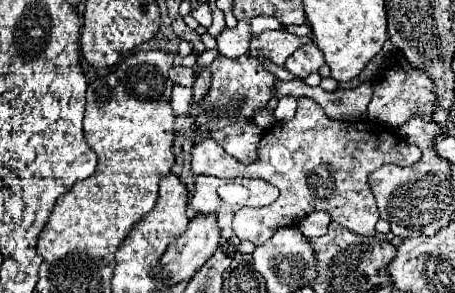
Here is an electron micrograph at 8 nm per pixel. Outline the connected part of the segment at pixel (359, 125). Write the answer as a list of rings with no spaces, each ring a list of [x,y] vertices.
[[[299,98],[297,114],[289,122],[277,122],[271,126],[263,140],[261,140],[261,156],[257,164],[237,164],[217,142],[209,140],[209,176],[215,178],[263,178],[269,184],[279,188],[279,198],[265,208],[245,208],[237,212],[233,220],[233,228],[241,240],[249,240],[255,246],[261,246],[267,242],[277,228],[281,226],[297,226],[303,218],[307,218],[315,210],[327,210],[331,212],[333,220],[339,222],[341,226],[353,230],[355,234],[361,236],[373,236],[375,224],[379,220],[379,212],[373,200],[373,194],[369,192],[367,186],[367,176],[369,172],[381,168],[383,164],[397,164],[397,166],[413,166],[421,158],[421,150],[413,144],[403,142],[393,130],[385,128],[383,124],[377,124],[375,120],[369,118],[359,118],[359,120],[331,120],[325,116],[321,106],[309,98]]]

